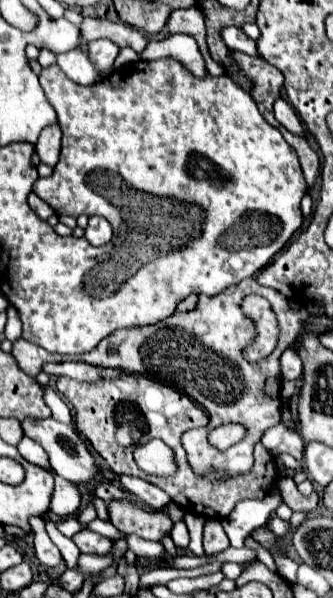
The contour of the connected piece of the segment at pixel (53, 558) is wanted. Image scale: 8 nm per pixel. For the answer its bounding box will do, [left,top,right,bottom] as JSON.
[32,517,62,567]

